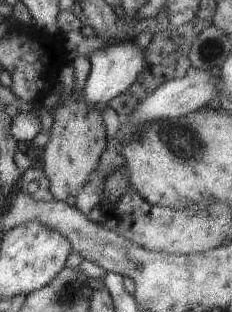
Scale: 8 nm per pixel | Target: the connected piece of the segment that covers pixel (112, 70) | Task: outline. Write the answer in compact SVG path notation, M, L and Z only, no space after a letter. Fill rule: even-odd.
M122 40L122 42L106 45L89 57L91 66L83 94L90 108L92 106L105 107L115 96L126 92L136 82L136 78L144 72L144 64L146 64L145 49L140 49L134 40Z

